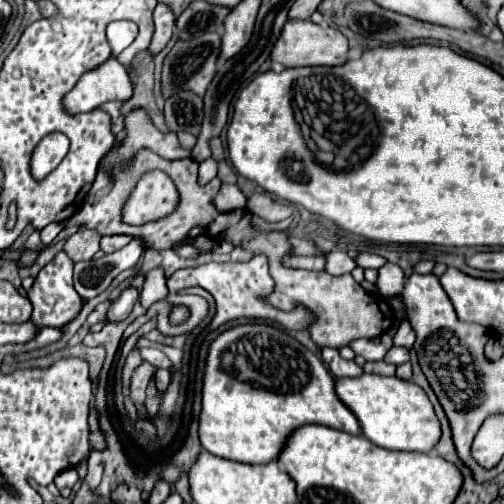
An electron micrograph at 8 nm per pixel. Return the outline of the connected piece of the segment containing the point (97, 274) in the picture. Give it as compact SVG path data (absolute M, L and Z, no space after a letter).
M134 238L128 246L112 252L112 254L104 254L98 260L86 260L86 262L78 262L74 264L74 288L76 292L84 298L96 298L98 294L104 292L106 286L110 286L110 282L124 270L132 268L140 256L146 250L146 242L142 238Z

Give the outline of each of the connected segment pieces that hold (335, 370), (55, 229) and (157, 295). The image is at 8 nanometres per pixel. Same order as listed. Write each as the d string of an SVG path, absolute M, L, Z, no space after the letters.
M322 348L322 360L328 364L328 370L332 372L334 378L342 378L342 376L354 378L362 374L362 368L354 360L344 360L334 348Z
M53 222L47 225L40 231L40 237L42 241L53 241L54 238L57 236L57 233L60 233L62 229L65 227L64 222Z
M158 266L158 268L152 268L146 276L144 276L144 286L142 286L142 292L140 292L140 304L144 308L150 308L156 300L164 298L168 292L166 288L166 274L164 274L164 268Z

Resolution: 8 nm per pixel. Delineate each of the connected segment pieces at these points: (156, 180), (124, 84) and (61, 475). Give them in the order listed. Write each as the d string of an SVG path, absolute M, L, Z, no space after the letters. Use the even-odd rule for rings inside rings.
M148 170L130 192L123 208L123 221L142 225L164 216L178 204L174 182L162 170Z
M112 58L102 64L102 68L86 72L86 76L82 76L62 98L62 106L70 116L74 116L90 112L110 100L128 100L133 90L128 72Z
M68 468L68 470L63 470L56 475L54 478L54 484L58 486L58 488L72 488L74 484L78 482L78 473L75 468Z

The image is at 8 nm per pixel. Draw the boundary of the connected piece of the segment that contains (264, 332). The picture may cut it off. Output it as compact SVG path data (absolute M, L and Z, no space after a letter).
M238 324L218 334L206 356L198 438L206 452L250 464L266 464L282 450L288 434L304 424L322 424L360 434L354 414L338 400L334 378L322 360L284 328Z

